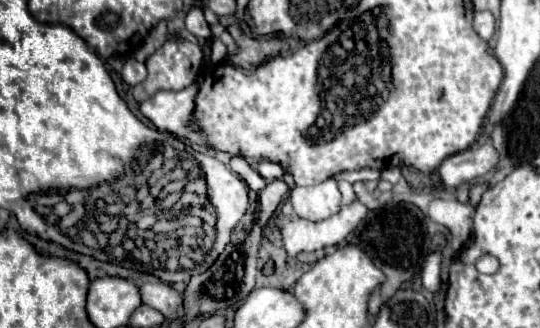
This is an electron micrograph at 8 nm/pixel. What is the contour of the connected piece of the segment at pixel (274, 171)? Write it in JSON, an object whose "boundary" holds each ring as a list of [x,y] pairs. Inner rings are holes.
{"boundary":[[[263,160],[259,162],[259,174],[265,178],[265,180],[275,180],[275,178],[283,178],[283,170],[279,164],[273,164],[269,160]]]}

